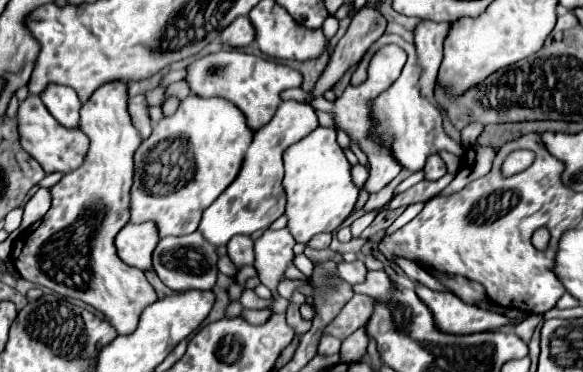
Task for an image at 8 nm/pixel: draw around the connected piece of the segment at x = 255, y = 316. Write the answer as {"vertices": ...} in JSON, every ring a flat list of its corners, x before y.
{"vertices":[[262,309,262,311,242,311,240,313,240,317,242,319,246,319,246,321,252,321,254,325,260,325,260,323,264,323,266,319,268,319,268,315,272,315,272,311,268,311,268,309]]}

